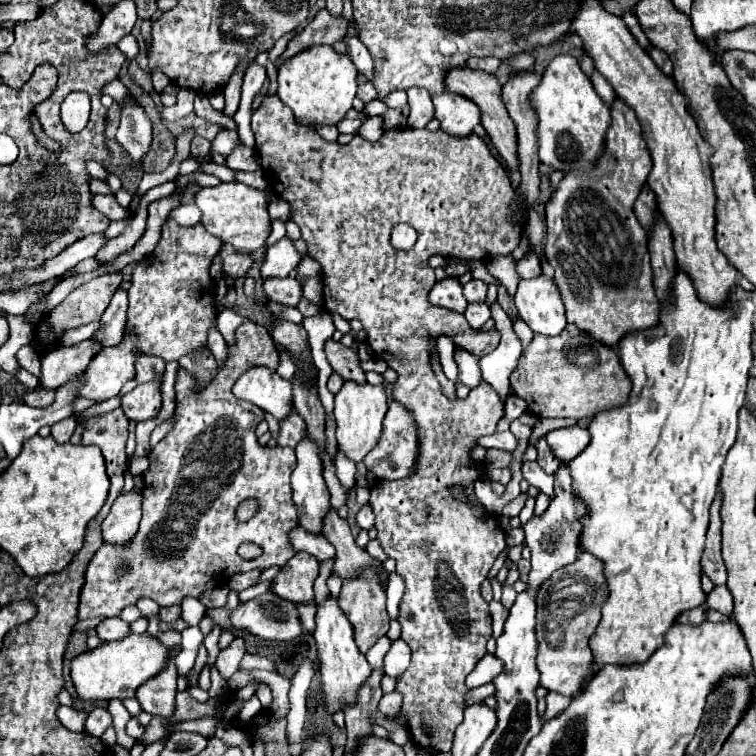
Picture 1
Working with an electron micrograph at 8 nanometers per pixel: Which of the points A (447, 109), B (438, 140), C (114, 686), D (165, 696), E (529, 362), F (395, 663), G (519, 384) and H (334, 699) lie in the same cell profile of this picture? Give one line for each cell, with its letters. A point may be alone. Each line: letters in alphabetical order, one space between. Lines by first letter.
A
B
C
D
E G
F
H

